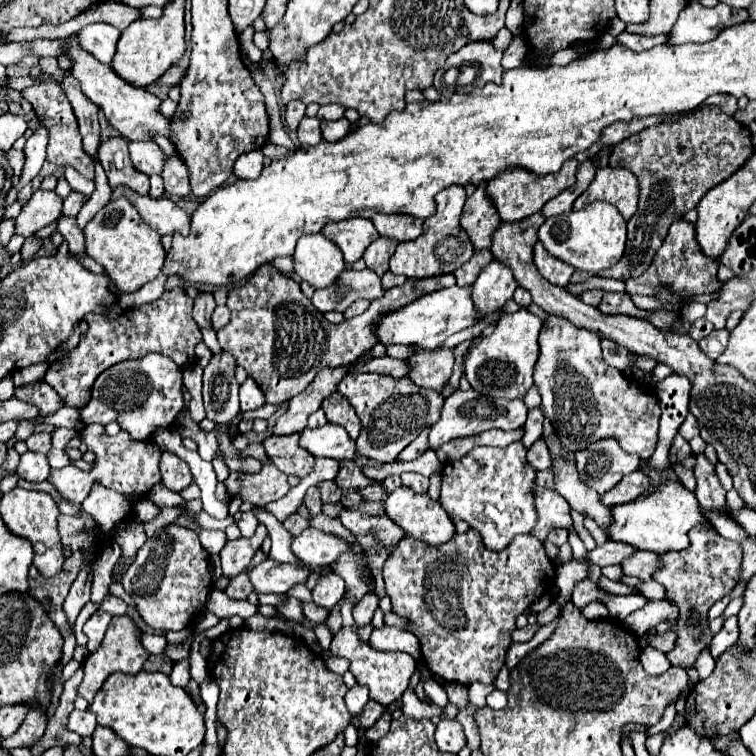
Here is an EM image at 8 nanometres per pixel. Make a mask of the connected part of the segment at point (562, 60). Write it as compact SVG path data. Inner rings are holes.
M566 48L566 50L558 50L558 52L554 52L552 56L550 56L550 64L552 66L566 66L568 62L572 62L574 58L578 58L580 54L578 52L574 52L572 48Z

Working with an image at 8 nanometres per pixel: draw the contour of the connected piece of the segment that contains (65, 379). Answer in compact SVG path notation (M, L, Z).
M184 288L166 290L156 302L126 310L120 314L118 322L106 322L106 318L98 318L98 314L88 314L88 334L80 340L80 344L58 364L52 364L46 372L46 382L56 390L62 398L64 406L82 408L90 400L90 390L94 380L110 366L142 358L150 352L160 352L170 356L178 366L188 368L196 362L194 348L202 342L202 332L198 330L192 318L192 298L186 294Z

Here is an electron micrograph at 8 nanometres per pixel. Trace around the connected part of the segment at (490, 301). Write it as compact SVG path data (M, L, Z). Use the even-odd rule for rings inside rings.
M494 258L488 266L484 266L474 282L474 300L478 302L482 316L500 310L508 300L512 300L516 286L518 282L512 274L512 268L504 262Z

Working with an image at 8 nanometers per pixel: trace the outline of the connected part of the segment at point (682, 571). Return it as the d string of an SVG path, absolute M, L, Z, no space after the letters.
M698 526L690 530L690 546L686 550L662 554L660 558L664 566L654 574L654 580L664 584L668 590L668 600L680 606L680 620L676 628L678 646L666 656L674 666L694 666L698 652L708 648L712 640L706 620L708 610L714 602L730 594L738 582L742 546L722 538L716 530L706 530L704 526Z

